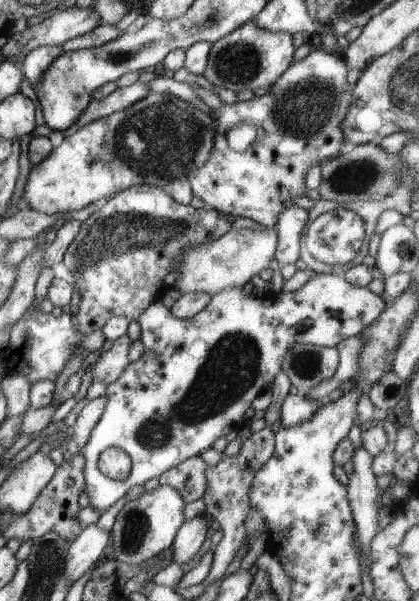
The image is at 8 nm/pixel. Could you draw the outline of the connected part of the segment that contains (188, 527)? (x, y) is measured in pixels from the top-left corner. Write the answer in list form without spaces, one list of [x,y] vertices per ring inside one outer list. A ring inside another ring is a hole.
[[[197,515],[181,523],[170,544],[175,564],[182,565],[200,550],[207,529],[208,525],[203,515]]]

